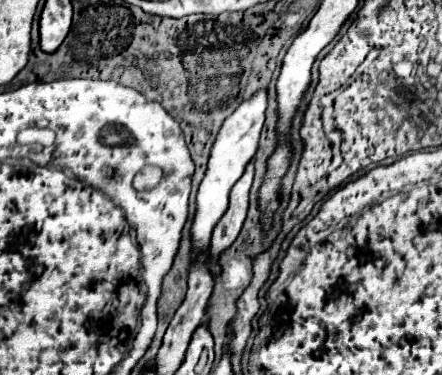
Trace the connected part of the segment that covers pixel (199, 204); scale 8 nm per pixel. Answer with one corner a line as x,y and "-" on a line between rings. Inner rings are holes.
266,89
256,91
250,99
240,103
240,107
224,121
224,125
220,127
220,131
216,135
216,141
210,151
206,175
204,175
204,179
198,187
198,195
196,195
196,213
194,213
194,221
192,221
192,229
190,229
192,257
198,257
200,253
204,253
204,249
208,249
210,235
212,235
216,223
220,221
220,217
224,215
224,211
228,209
230,189
242,177
244,169
248,167
248,163
254,159
254,155
258,151
258,139
260,139
260,131
264,125
266,99
268,99

